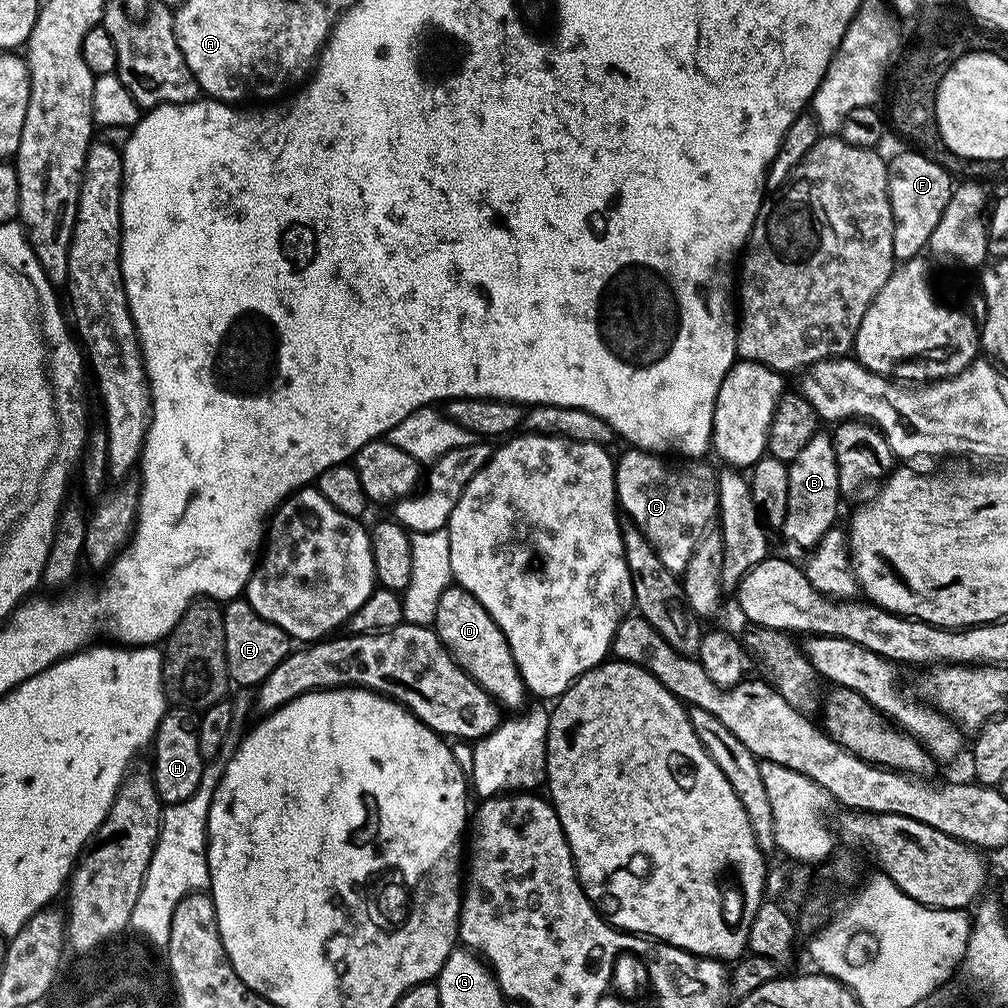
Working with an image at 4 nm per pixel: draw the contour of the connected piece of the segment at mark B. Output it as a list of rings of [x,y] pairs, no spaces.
[[[817,430],[814,438],[806,442],[806,450],[798,454],[788,464],[790,486],[786,494],[788,513],[784,519],[782,535],[784,535],[783,555],[796,562],[805,554],[811,553],[816,544],[837,523],[836,511],[842,505],[840,487],[838,486],[838,462],[834,454],[832,437],[824,430]]]

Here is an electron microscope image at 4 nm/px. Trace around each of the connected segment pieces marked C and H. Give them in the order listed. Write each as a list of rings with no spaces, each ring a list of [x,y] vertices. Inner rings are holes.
[[[629,447],[627,451],[615,461],[615,490],[616,499],[621,511],[628,514],[627,519],[635,525],[650,542],[658,558],[662,558],[662,566],[666,570],[682,574],[690,562],[690,554],[698,542],[704,537],[717,514],[719,513],[719,496],[717,494],[718,474],[716,470],[702,458],[692,458],[685,461],[680,468],[668,470],[663,457],[657,453],[647,452],[641,448]]]
[[[172,706],[165,711],[160,719],[160,725],[156,728],[156,735],[150,745],[152,751],[150,775],[161,805],[186,802],[186,798],[190,798],[190,794],[198,790],[198,782],[202,782],[206,758],[198,750],[197,719],[197,713],[193,709]]]

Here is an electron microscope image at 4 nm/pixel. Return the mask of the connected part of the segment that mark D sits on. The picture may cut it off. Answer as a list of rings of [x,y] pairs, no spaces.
[[[459,586],[447,588],[438,599],[434,627],[438,638],[447,646],[449,654],[456,659],[456,664],[462,670],[466,670],[466,674],[470,674],[470,678],[474,678],[474,682],[478,682],[478,686],[482,686],[482,690],[486,690],[486,694],[494,697],[501,709],[518,708],[514,710],[520,710],[525,707],[524,696],[526,697],[526,689],[522,678],[518,674],[514,654],[510,654],[510,646],[506,642],[502,630],[498,630],[494,618],[490,618],[490,614],[486,614],[486,610],[480,605],[478,598],[474,598]]]

